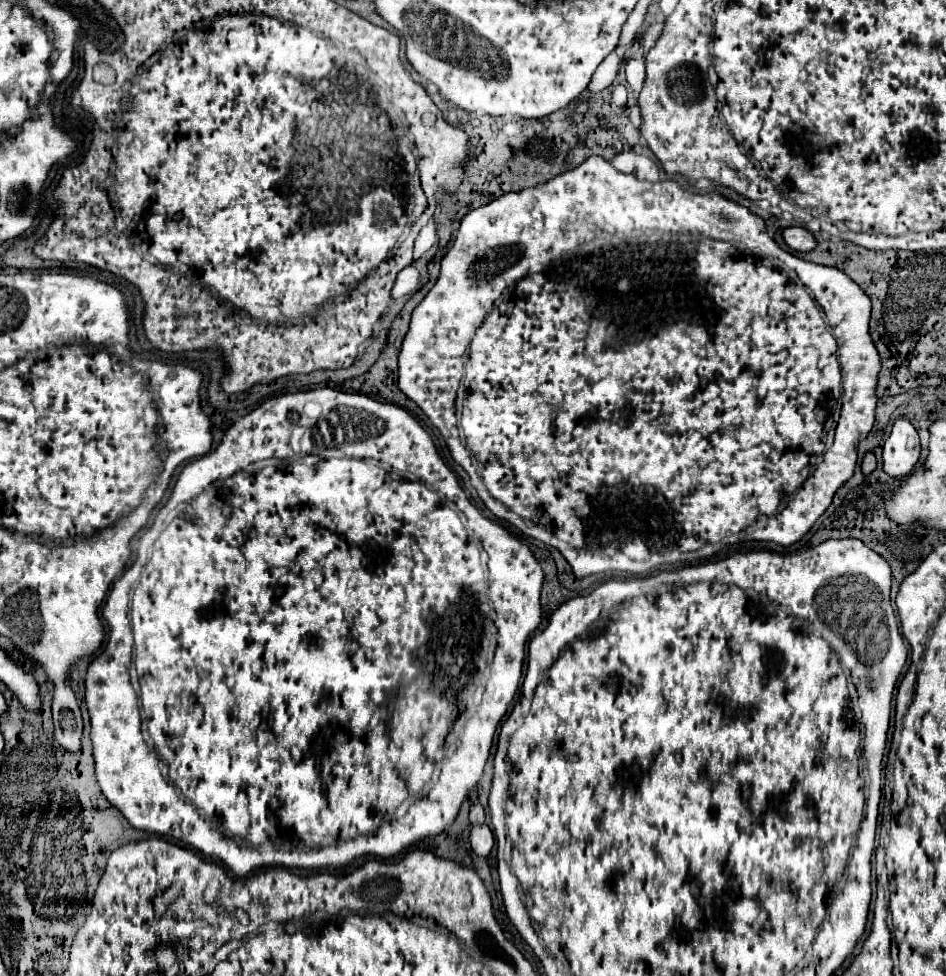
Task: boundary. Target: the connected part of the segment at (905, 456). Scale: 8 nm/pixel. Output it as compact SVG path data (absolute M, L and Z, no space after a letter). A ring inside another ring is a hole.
M896 418L892 434L882 450L884 472L890 478L906 478L920 460L920 438L916 428L906 418Z

